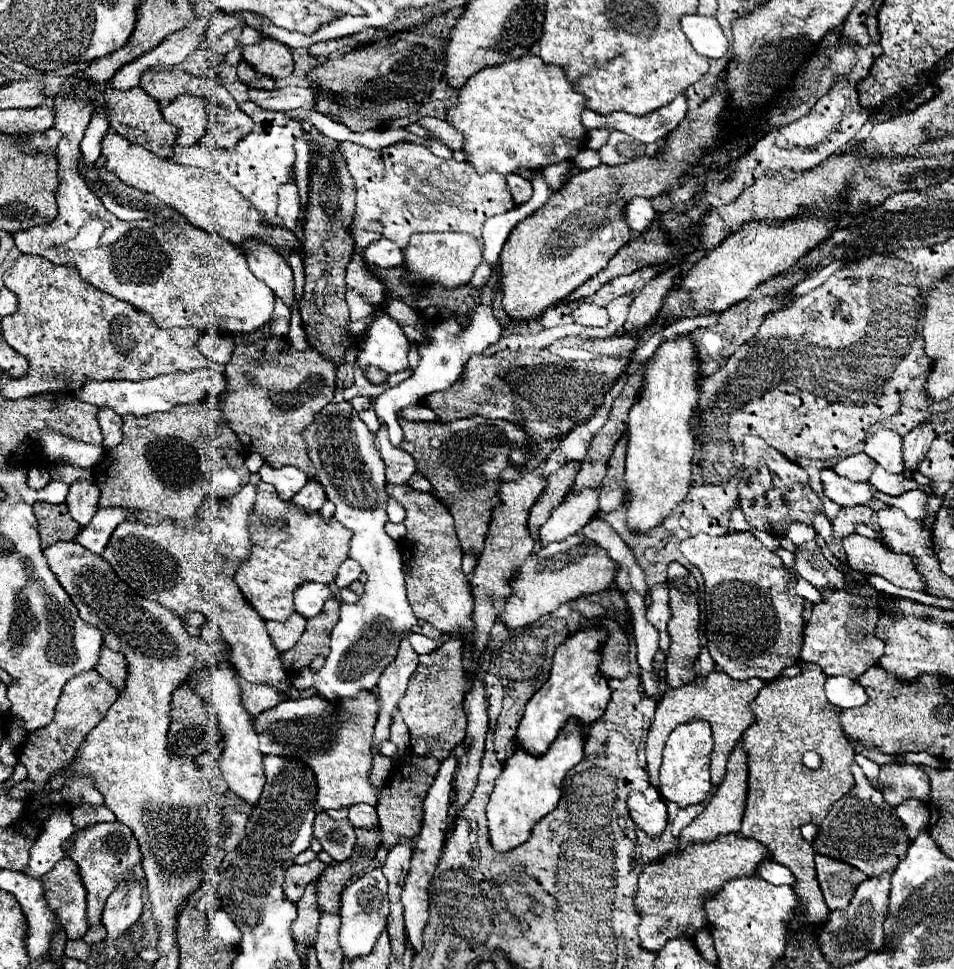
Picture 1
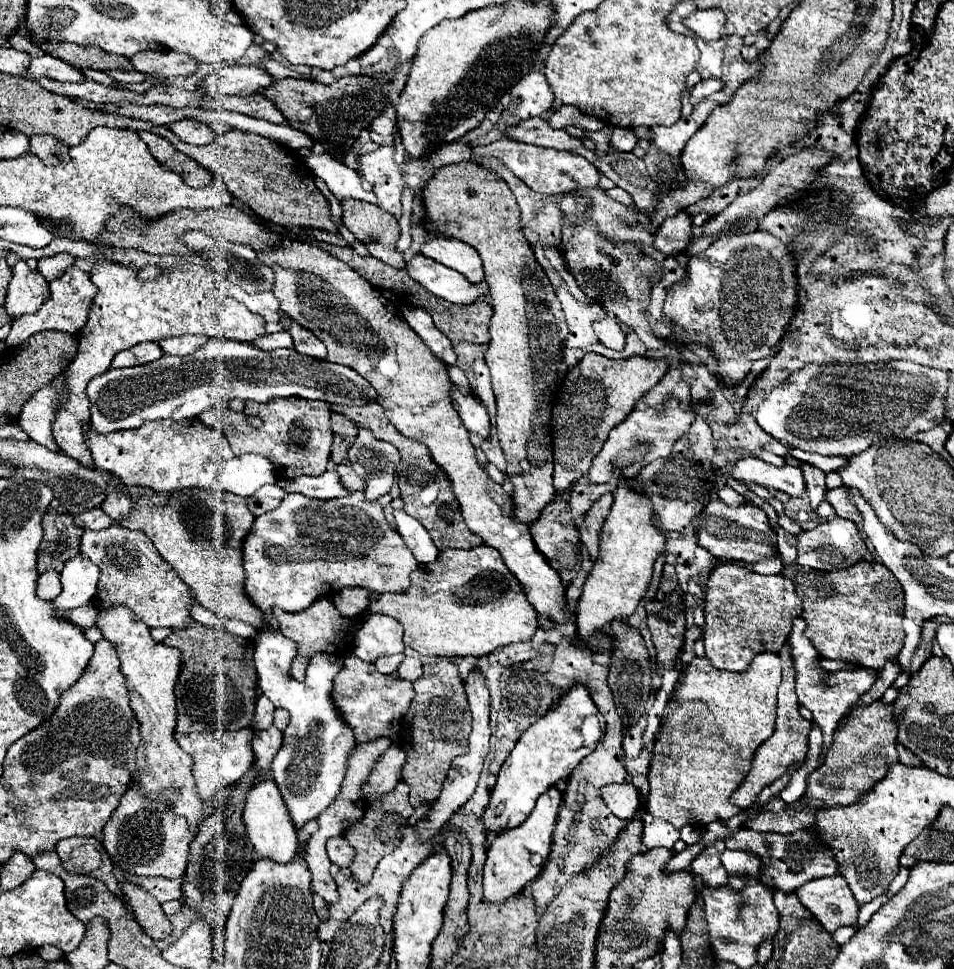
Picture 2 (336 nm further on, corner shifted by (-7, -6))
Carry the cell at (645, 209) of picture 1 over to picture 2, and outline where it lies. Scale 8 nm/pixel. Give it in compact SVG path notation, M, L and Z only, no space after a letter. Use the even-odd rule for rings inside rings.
M681 211L675 217L669 217L653 233L653 247L665 255L677 255L687 249L689 239L693 237L691 215Z

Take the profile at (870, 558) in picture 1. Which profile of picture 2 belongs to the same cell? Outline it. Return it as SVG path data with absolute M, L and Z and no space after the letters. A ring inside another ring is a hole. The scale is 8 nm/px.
M829 517L825 523L811 531L803 531L797 537L797 563L807 565L811 569L819 571L833 571L833 569L845 569L849 565L855 565L859 561L875 561L875 557L869 553L867 545L863 543L863 537L853 521L847 521L843 517Z

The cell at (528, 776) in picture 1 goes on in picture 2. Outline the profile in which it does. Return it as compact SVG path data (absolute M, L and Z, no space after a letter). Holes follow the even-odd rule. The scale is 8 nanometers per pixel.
M553 785L551 789L547 789L547 793L543 793L537 799L535 809L521 825L505 829L503 833L497 833L493 837L487 849L485 875L483 875L483 891L487 901L493 901L493 903L505 901L511 895L517 895L531 879L539 875L551 851L551 835L555 829L561 801L563 801L563 793L559 791L557 785Z

